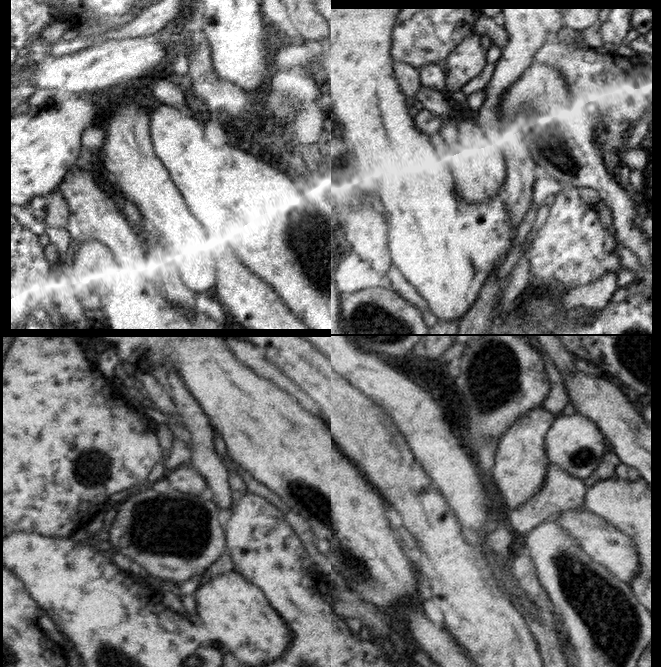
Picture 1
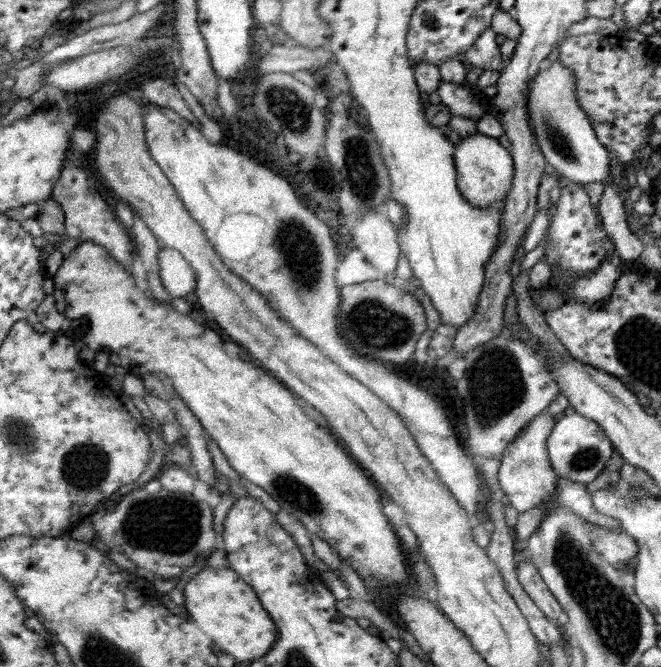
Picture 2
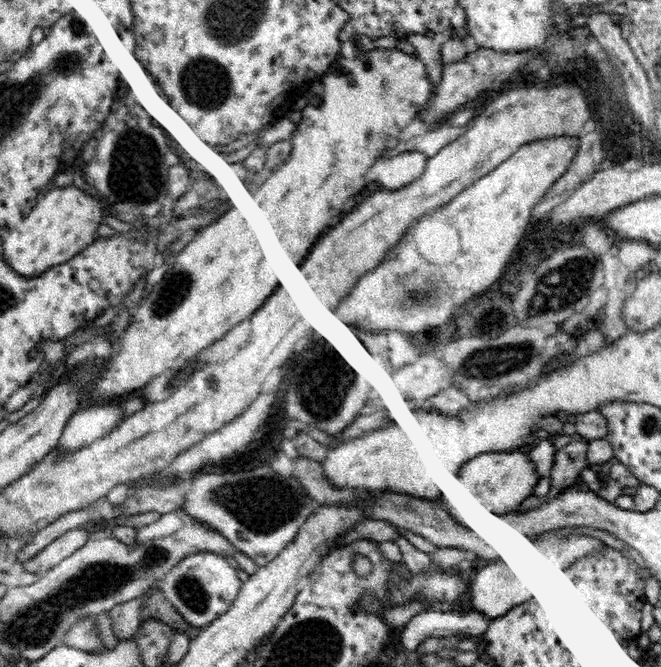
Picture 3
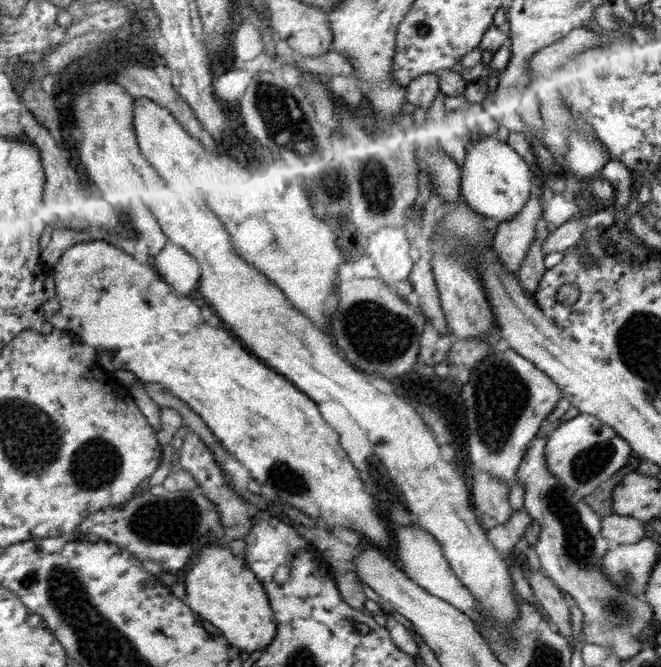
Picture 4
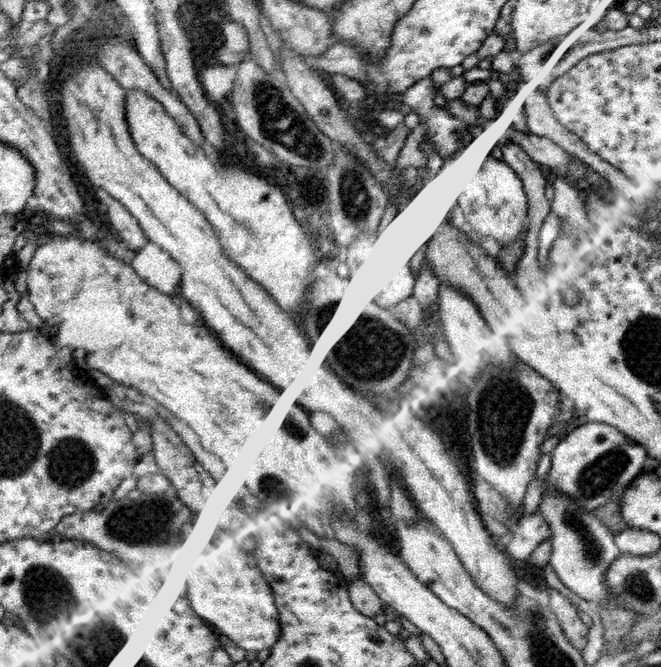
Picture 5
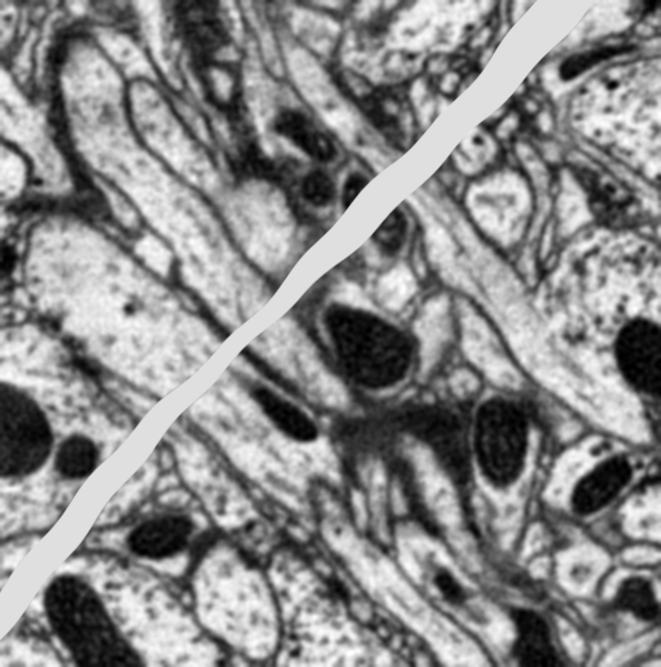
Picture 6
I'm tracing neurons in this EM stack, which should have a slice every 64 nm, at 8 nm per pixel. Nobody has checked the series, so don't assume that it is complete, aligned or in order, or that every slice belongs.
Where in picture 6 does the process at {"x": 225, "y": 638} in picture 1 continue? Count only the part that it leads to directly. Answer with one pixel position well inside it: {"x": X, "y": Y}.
{"x": 233, "y": 600}

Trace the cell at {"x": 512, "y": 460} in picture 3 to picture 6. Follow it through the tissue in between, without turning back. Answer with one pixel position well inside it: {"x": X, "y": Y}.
{"x": 501, "y": 203}

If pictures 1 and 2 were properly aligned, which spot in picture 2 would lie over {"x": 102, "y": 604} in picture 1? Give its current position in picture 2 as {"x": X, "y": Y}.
{"x": 94, "y": 603}

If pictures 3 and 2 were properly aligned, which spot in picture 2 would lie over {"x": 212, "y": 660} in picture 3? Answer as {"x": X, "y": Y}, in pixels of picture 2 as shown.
{"x": 651, "y": 442}

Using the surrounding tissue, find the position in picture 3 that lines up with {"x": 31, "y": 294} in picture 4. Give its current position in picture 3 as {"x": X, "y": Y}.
{"x": 376, "y": 21}

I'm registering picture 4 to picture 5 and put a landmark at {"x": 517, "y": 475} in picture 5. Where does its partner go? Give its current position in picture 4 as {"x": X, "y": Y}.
{"x": 508, "y": 468}

